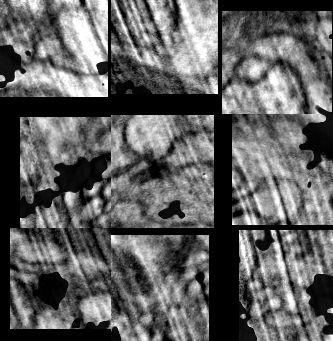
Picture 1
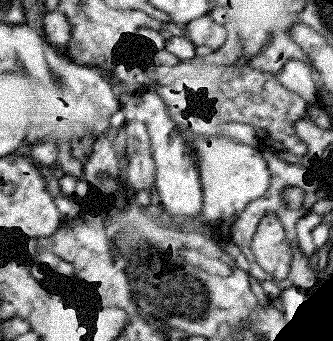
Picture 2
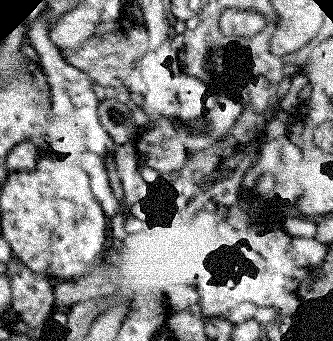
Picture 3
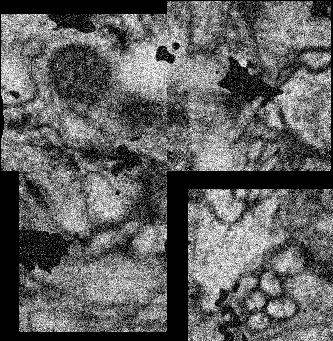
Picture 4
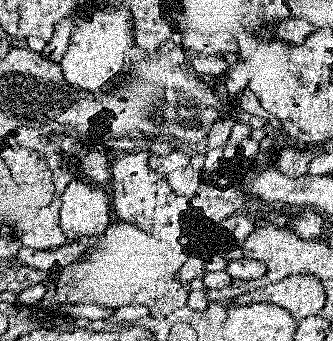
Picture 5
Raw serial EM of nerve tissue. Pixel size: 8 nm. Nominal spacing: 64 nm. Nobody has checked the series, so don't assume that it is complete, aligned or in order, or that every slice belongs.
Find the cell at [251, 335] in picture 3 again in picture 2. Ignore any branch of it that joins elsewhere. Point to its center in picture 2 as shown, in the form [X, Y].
[166, 58]

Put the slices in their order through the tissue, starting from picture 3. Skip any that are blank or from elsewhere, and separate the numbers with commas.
3, 4, 5, 1, 2

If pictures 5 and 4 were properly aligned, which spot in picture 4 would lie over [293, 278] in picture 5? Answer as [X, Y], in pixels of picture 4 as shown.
[320, 317]

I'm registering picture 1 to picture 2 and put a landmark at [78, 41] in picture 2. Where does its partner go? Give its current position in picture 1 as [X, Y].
[268, 129]

